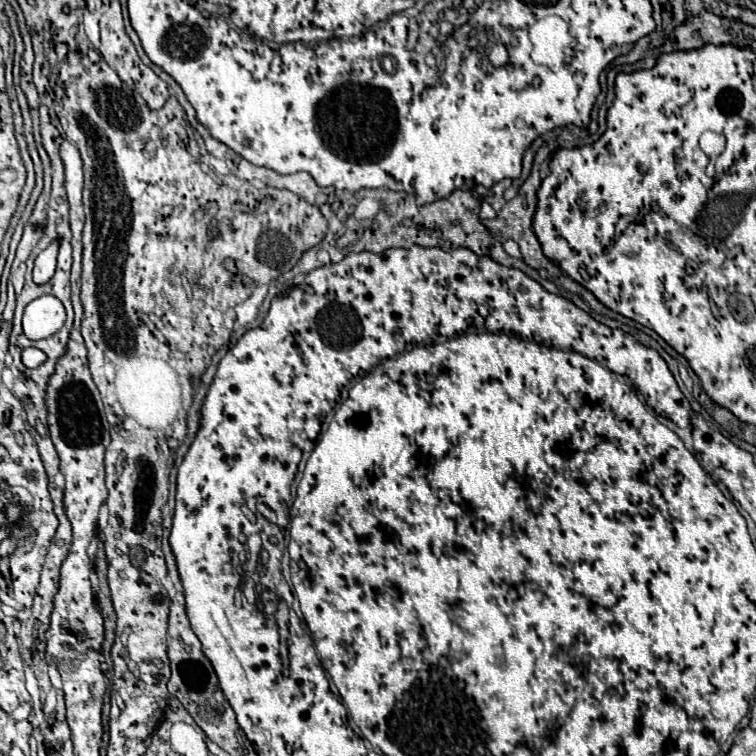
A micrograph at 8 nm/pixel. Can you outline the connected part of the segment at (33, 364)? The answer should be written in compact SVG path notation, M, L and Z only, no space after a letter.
M23 348L23 352L21 352L21 360L23 360L23 364L27 366L27 368L37 368L43 360L45 360L45 354L41 352L41 350L37 350L37 348Z

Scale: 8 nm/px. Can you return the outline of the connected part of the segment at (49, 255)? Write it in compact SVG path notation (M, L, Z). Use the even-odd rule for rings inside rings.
M53 242L47 250L43 250L35 258L35 268L33 268L33 280L35 284L47 284L51 276L55 274L55 256L57 256L57 242Z

